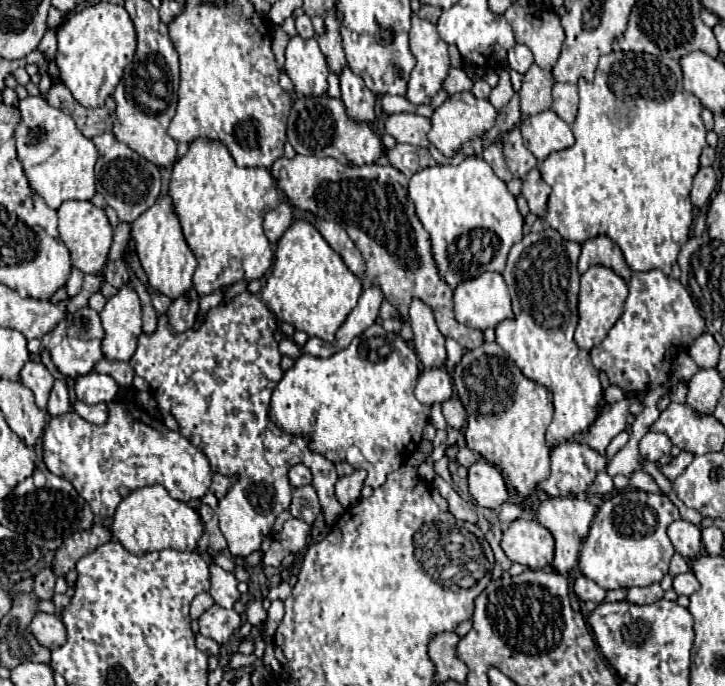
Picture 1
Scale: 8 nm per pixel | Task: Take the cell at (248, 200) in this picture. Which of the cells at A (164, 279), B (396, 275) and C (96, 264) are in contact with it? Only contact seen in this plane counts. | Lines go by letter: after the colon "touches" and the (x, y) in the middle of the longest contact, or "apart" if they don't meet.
A: touches (184, 236)
B: touches (275, 183)
C: apart

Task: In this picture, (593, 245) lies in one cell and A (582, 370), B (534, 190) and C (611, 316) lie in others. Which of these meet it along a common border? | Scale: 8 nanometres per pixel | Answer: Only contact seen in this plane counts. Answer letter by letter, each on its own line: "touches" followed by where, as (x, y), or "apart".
A: touches (577, 260)
B: apart
C: touches (608, 267)

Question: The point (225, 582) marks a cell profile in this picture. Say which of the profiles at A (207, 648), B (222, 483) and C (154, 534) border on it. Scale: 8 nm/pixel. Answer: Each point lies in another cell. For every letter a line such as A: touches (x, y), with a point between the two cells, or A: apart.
A: apart
B: apart
C: apart

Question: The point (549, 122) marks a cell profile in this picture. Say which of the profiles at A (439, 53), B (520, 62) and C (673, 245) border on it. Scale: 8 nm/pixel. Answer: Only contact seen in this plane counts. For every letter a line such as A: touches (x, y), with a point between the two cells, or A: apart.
A: apart
B: apart
C: touches (565, 147)

